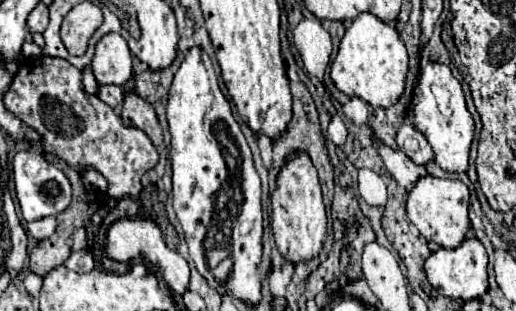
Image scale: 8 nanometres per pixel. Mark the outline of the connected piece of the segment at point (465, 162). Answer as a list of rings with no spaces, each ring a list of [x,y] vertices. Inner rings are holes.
[[[429,62],[425,68],[421,68],[419,78],[419,100],[413,104],[413,124],[419,132],[425,134],[427,142],[431,144],[435,152],[435,162],[447,170],[447,172],[465,172],[469,166],[469,150],[473,142],[475,122],[465,106],[465,94],[459,84],[459,80],[451,74],[451,68],[447,64]],[[441,92],[445,92],[445,98],[439,98]]]

